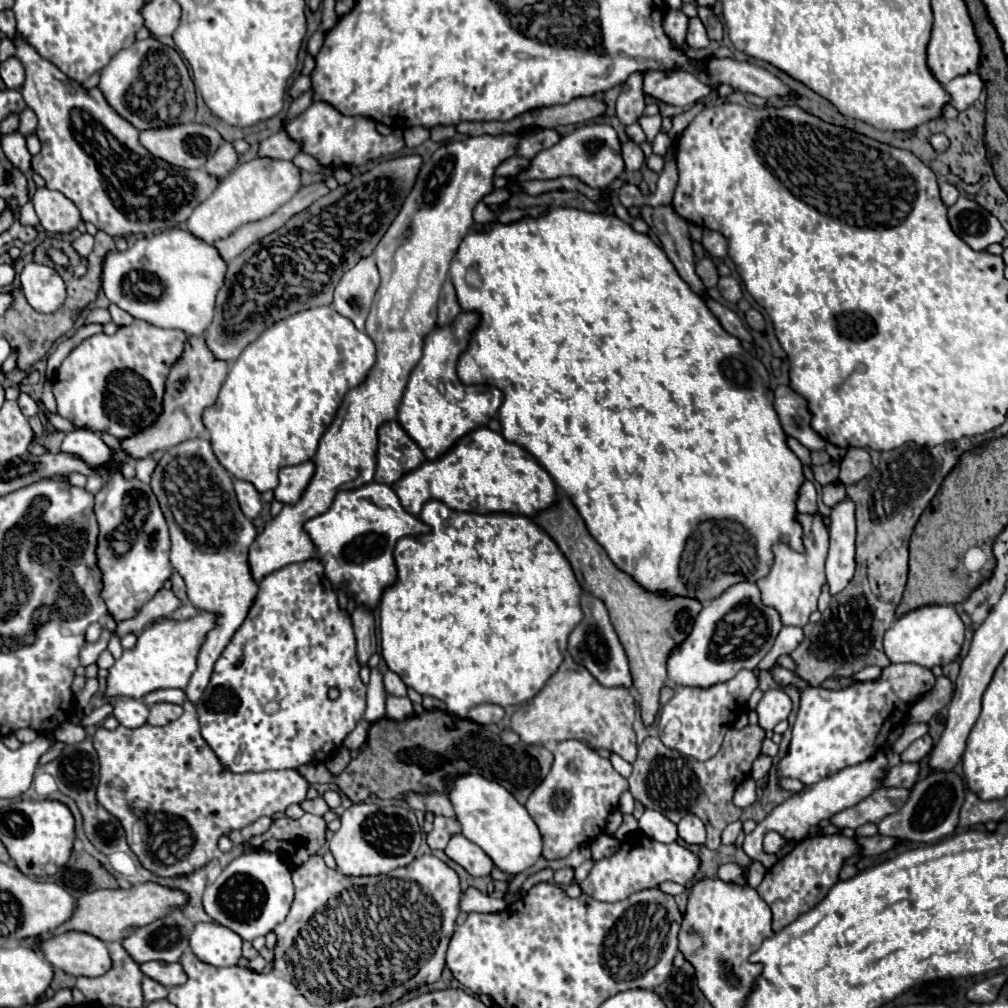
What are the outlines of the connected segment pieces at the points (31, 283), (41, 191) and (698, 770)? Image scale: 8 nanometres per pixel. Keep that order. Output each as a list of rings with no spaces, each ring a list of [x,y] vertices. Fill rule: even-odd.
[[[30,262],[20,274],[22,292],[28,304],[38,312],[54,312],[66,300],[66,286],[62,276],[44,264]]]
[[[38,188],[34,198],[34,210],[48,232],[70,234],[82,222],[80,210],[72,200],[68,200],[62,192],[54,192],[48,188]]]
[[[748,724],[742,730],[730,728],[724,736],[720,752],[706,762],[698,762],[666,748],[658,736],[648,736],[638,748],[638,758],[634,762],[632,776],[628,778],[630,792],[644,808],[664,814],[674,824],[678,824],[688,814],[698,816],[706,826],[706,846],[716,850],[720,846],[722,830],[742,816],[742,808],[734,806],[732,798],[736,788],[750,776],[752,762],[758,758],[762,748],[762,740],[764,730],[758,724]]]

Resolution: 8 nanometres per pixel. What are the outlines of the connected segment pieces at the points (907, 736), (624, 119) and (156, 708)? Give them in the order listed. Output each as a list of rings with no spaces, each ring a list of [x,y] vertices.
[[[908,724],[906,728],[904,728],[904,734],[896,740],[896,744],[892,746],[892,750],[894,752],[904,752],[906,750],[906,746],[910,744],[910,742],[914,742],[914,740],[918,740],[918,738],[922,738],[922,736],[926,736],[930,732],[930,724]]]
[[[634,74],[624,82],[622,94],[616,100],[616,116],[622,124],[636,122],[644,112],[644,92],[642,92],[642,74]]]
[[[154,704],[150,708],[148,722],[152,726],[164,726],[164,724],[176,720],[180,714],[182,714],[182,706],[178,706],[178,704]]]

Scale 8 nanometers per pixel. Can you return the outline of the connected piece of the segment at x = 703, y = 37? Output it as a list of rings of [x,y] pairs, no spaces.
[[[690,18],[686,42],[688,42],[690,48],[706,48],[710,44],[710,38],[708,38],[706,28],[704,28],[704,24],[702,24],[700,18]]]

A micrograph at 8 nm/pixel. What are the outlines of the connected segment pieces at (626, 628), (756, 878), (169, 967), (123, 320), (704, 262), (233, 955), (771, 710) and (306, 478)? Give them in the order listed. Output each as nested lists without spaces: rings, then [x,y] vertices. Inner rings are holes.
[[[558,490],[558,496],[558,504],[534,516],[534,522],[542,526],[550,534],[550,538],[560,546],[564,556],[570,560],[582,588],[598,596],[606,604],[616,634],[626,650],[632,684],[640,694],[642,722],[648,728],[654,724],[660,710],[660,692],[668,678],[666,662],[672,650],[676,650],[692,632],[694,620],[698,612],[704,608],[704,604],[696,598],[670,596],[668,592],[650,592],[642,588],[630,574],[616,568],[616,564],[608,558],[606,550],[590,536],[582,516],[578,514],[576,506],[566,496],[566,492]]]
[[[752,862],[750,864],[750,878],[752,878],[752,886],[754,888],[760,886],[760,882],[764,880],[764,876],[766,876],[766,868],[760,862]]]
[[[146,962],[146,964],[140,964],[140,970],[146,976],[150,976],[152,980],[160,982],[162,986],[166,986],[166,988],[172,988],[172,986],[178,986],[178,984],[186,982],[186,974],[184,974],[184,970],[182,970],[180,964]]]
[[[110,304],[110,314],[112,314],[112,322],[116,324],[116,326],[128,326],[128,324],[132,324],[134,322],[134,318],[128,314],[128,312],[124,312],[122,308],[118,308],[116,304]]]
[[[702,258],[698,264],[696,264],[696,274],[700,276],[700,280],[704,282],[704,286],[710,290],[718,284],[718,272],[716,272],[716,266],[712,264],[710,258]]]
[[[216,922],[196,924],[190,936],[192,952],[212,966],[236,966],[242,958],[242,938]]]
[[[782,688],[768,690],[764,694],[764,698],[760,700],[760,704],[756,706],[756,712],[758,712],[758,718],[760,718],[758,724],[764,730],[772,730],[780,720],[788,718],[790,710],[792,710],[792,700]]]
[[[312,462],[282,468],[280,484],[274,490],[276,500],[280,500],[284,504],[294,504],[302,496],[302,492],[306,490],[312,474],[314,474],[314,464]]]

